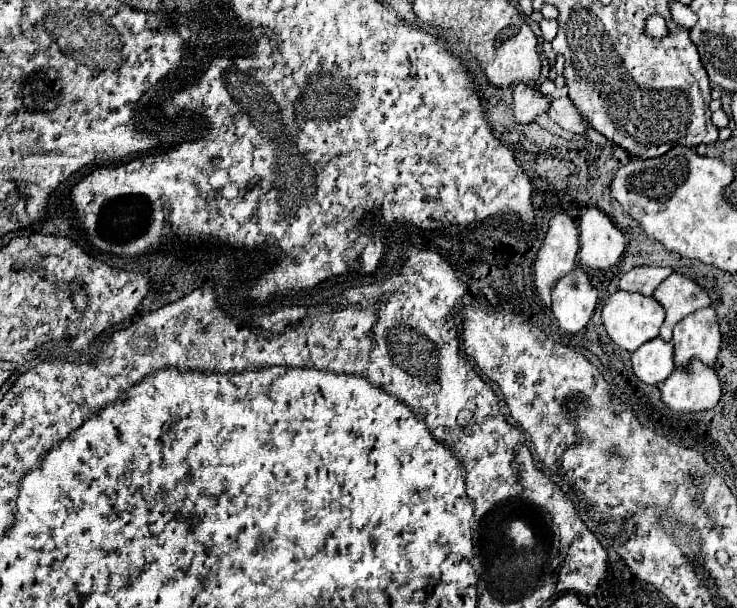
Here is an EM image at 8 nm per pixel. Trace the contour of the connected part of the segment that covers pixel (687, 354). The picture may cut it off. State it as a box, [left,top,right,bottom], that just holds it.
[672,308,720,368]

